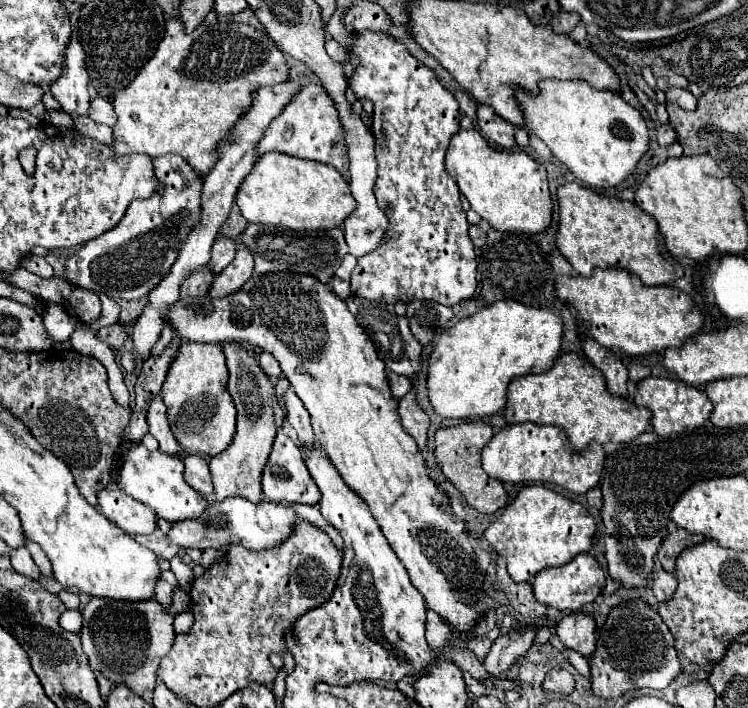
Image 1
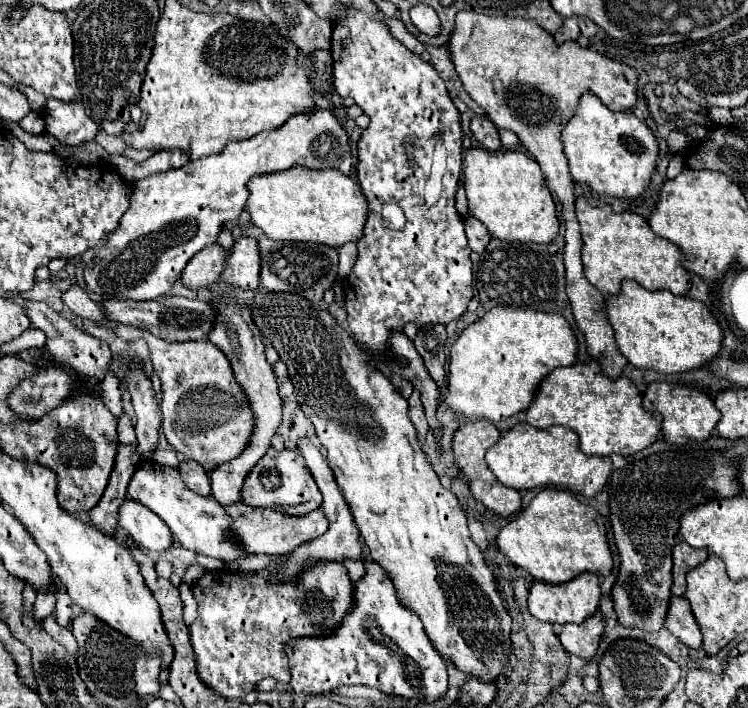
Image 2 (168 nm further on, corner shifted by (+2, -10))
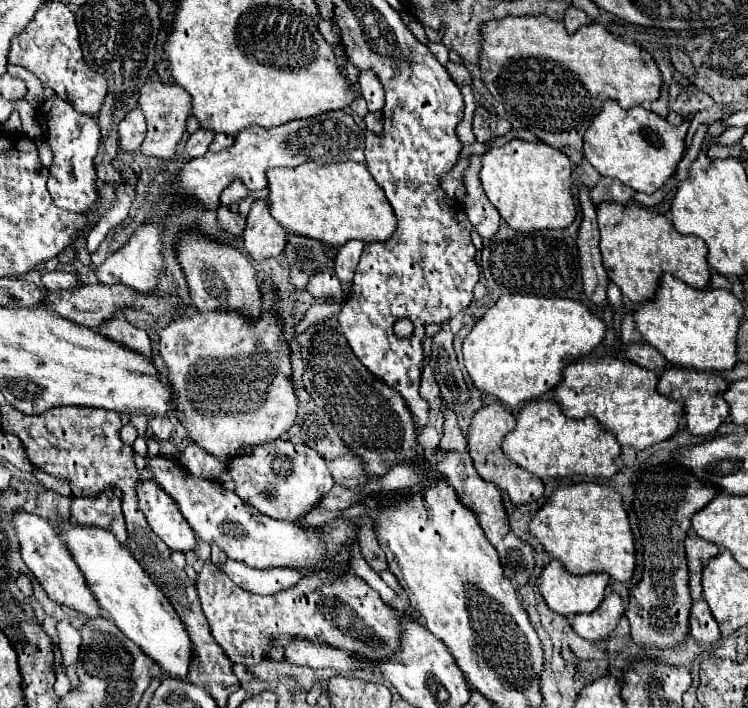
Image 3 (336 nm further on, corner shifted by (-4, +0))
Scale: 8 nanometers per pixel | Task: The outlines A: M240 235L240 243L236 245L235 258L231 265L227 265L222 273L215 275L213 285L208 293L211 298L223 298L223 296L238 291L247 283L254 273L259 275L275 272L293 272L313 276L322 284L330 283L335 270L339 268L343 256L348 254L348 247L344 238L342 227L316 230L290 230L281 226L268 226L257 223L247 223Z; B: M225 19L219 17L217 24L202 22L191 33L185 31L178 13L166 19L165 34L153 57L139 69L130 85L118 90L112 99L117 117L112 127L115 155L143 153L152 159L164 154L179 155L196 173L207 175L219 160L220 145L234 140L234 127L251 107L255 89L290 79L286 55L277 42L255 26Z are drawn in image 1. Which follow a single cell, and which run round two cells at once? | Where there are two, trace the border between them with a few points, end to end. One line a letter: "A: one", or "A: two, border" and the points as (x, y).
A: two, border (240, 243), (248, 249), (253, 258), (254, 272)
B: one

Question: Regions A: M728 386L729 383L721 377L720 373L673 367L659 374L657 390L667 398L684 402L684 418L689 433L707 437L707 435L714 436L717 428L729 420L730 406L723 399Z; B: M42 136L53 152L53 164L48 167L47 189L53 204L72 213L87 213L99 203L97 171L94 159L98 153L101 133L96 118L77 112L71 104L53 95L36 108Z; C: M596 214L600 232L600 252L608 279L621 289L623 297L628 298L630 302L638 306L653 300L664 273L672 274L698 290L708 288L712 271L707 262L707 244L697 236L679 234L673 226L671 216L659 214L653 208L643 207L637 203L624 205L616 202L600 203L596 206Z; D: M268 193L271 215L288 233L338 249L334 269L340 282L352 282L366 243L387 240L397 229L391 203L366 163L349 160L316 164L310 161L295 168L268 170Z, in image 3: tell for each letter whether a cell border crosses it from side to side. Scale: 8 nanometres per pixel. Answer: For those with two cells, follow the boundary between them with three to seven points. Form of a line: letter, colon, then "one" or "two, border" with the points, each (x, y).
A: one
B: one
C: one
D: two, border (365, 243), (361, 239), (353, 238), (337, 248)

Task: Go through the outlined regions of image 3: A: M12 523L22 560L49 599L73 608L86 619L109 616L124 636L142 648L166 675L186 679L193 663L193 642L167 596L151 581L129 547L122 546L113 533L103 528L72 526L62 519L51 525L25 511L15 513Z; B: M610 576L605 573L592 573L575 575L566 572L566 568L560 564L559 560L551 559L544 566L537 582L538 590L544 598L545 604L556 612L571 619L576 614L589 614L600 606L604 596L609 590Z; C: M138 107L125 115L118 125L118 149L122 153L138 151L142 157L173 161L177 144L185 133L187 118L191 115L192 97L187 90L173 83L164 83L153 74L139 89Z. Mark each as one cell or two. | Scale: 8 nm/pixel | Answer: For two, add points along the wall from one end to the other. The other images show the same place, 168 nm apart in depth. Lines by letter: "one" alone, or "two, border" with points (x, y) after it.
A: two, border (56, 525), (58, 535), (82, 572), (96, 602), (105, 615)
B: one
C: two, border (138, 107), (145, 123), (145, 135), (138, 151)

